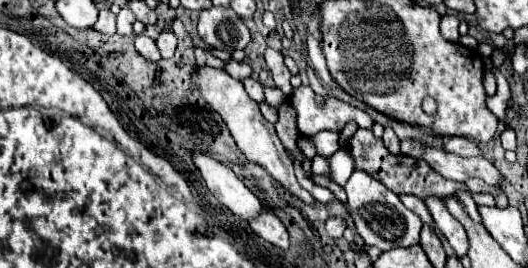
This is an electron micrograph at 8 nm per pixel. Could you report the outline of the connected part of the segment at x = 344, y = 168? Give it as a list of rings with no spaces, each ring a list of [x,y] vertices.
[[[336,151],[336,153],[328,159],[328,163],[330,163],[330,179],[344,187],[346,181],[350,179],[350,175],[352,175],[352,169],[354,169],[352,157],[348,157],[346,151]]]

